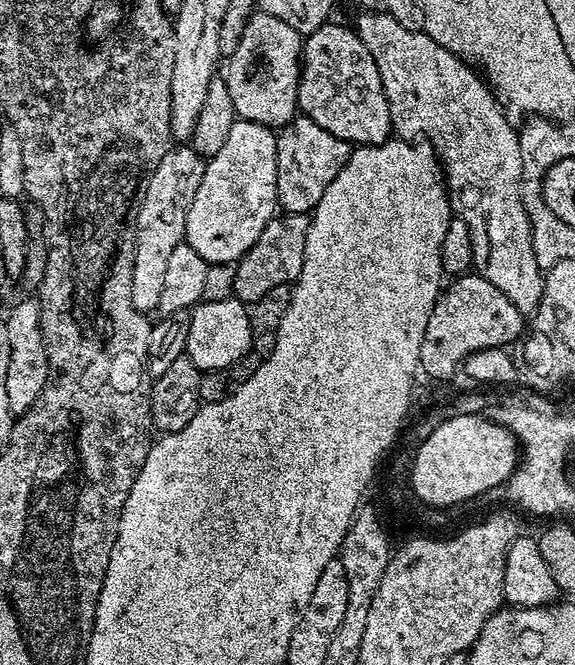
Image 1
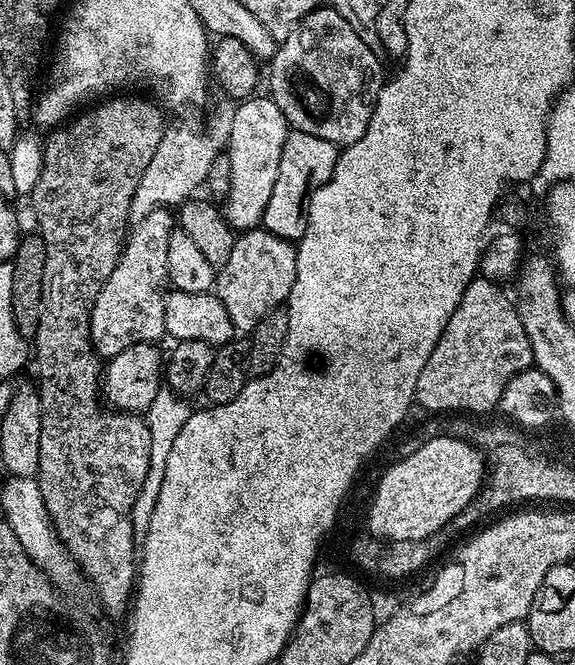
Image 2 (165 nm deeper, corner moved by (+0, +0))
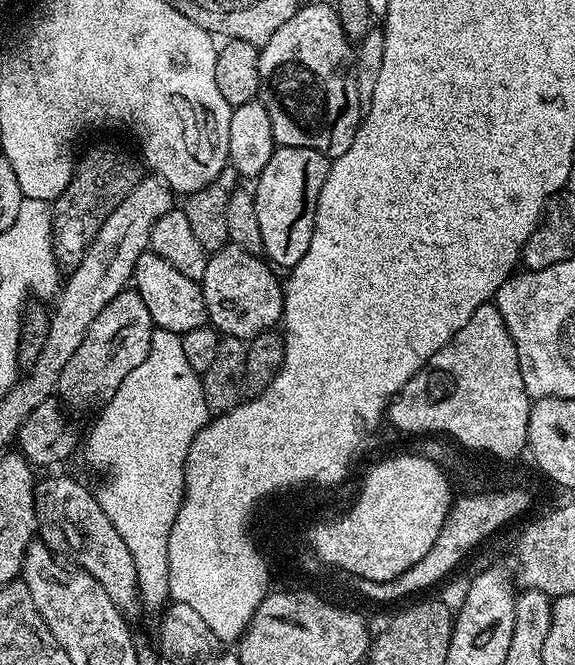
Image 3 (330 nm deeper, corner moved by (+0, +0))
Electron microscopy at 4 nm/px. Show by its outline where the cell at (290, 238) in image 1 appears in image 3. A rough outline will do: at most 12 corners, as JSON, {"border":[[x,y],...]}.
{"border":[[229,243],[202,281],[211,327],[245,342],[275,329],[284,289]]}

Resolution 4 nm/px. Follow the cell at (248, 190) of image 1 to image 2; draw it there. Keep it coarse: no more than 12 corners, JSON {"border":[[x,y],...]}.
{"border":[[271,95],[236,104],[226,145],[233,230],[263,221],[290,131]]}

